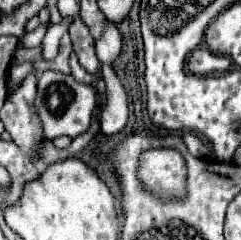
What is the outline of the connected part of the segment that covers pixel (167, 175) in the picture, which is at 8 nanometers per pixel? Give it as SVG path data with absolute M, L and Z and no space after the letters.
M148 150L140 156L138 176L142 184L158 198L182 198L187 166L176 150Z

